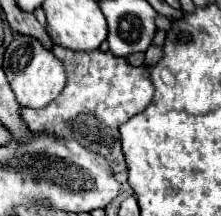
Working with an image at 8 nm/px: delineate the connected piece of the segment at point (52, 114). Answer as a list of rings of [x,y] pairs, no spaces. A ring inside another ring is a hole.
[[[60,45],[54,47],[54,55],[68,65],[68,85],[64,87],[64,91],[60,93],[60,97],[56,97],[48,107],[40,109],[40,111],[32,111],[32,109],[22,109],[22,117],[28,123],[28,127],[36,133],[46,133],[52,135],[56,139],[74,139],[78,141],[82,147],[88,147],[90,151],[102,155],[108,165],[112,167],[114,173],[120,173],[126,169],[126,161],[124,161],[124,153],[120,147],[120,125],[126,123],[130,117],[134,117],[136,113],[144,111],[148,107],[148,103],[154,97],[154,85],[150,79],[150,71],[146,67],[132,67],[126,59],[112,55],[110,51],[100,51],[94,49],[90,53],[86,51],[70,51],[64,49]]]

